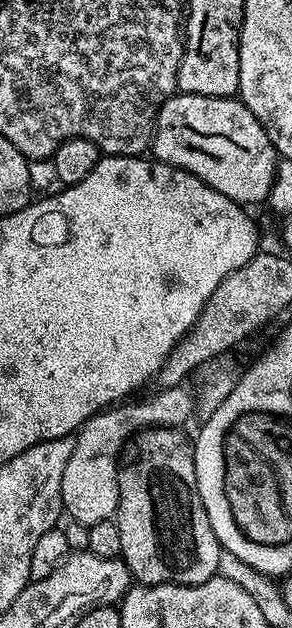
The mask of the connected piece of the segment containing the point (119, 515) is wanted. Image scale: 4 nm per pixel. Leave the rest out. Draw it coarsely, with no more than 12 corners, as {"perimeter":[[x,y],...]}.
{"perimeter":[[192,439],[123,447],[113,521],[145,586],[196,586],[221,547]]}

